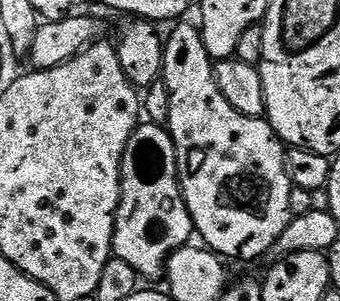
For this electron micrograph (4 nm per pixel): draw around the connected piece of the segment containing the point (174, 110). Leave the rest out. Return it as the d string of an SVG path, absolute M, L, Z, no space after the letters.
M185 23L174 24L170 28L174 29L164 38L163 80L171 95L167 128L175 143L183 199L196 236L201 236L200 240L208 248L225 259L234 257L237 261L253 261L272 250L275 239L283 235L291 220L291 191L295 186L285 162L287 149L265 117L239 115L239 111L223 99L223 91L219 91L219 83L215 83L213 74L215 62L207 55L207 47L203 47L200 28L196 24L181 24Z

